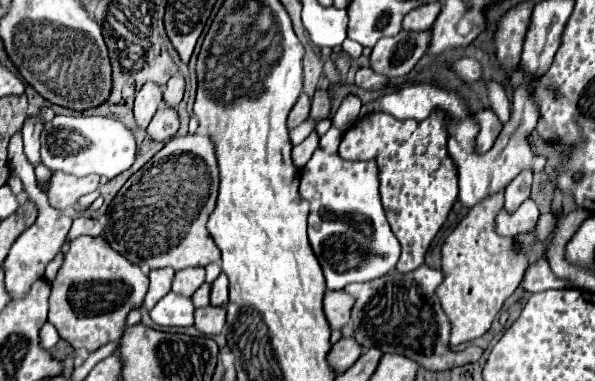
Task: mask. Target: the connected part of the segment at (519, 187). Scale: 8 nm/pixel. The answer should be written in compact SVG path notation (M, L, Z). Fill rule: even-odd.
M523 170L523 172L505 188L505 210L509 210L509 212L517 210L517 206L529 198L531 184L533 184L533 172L531 172L531 170Z

